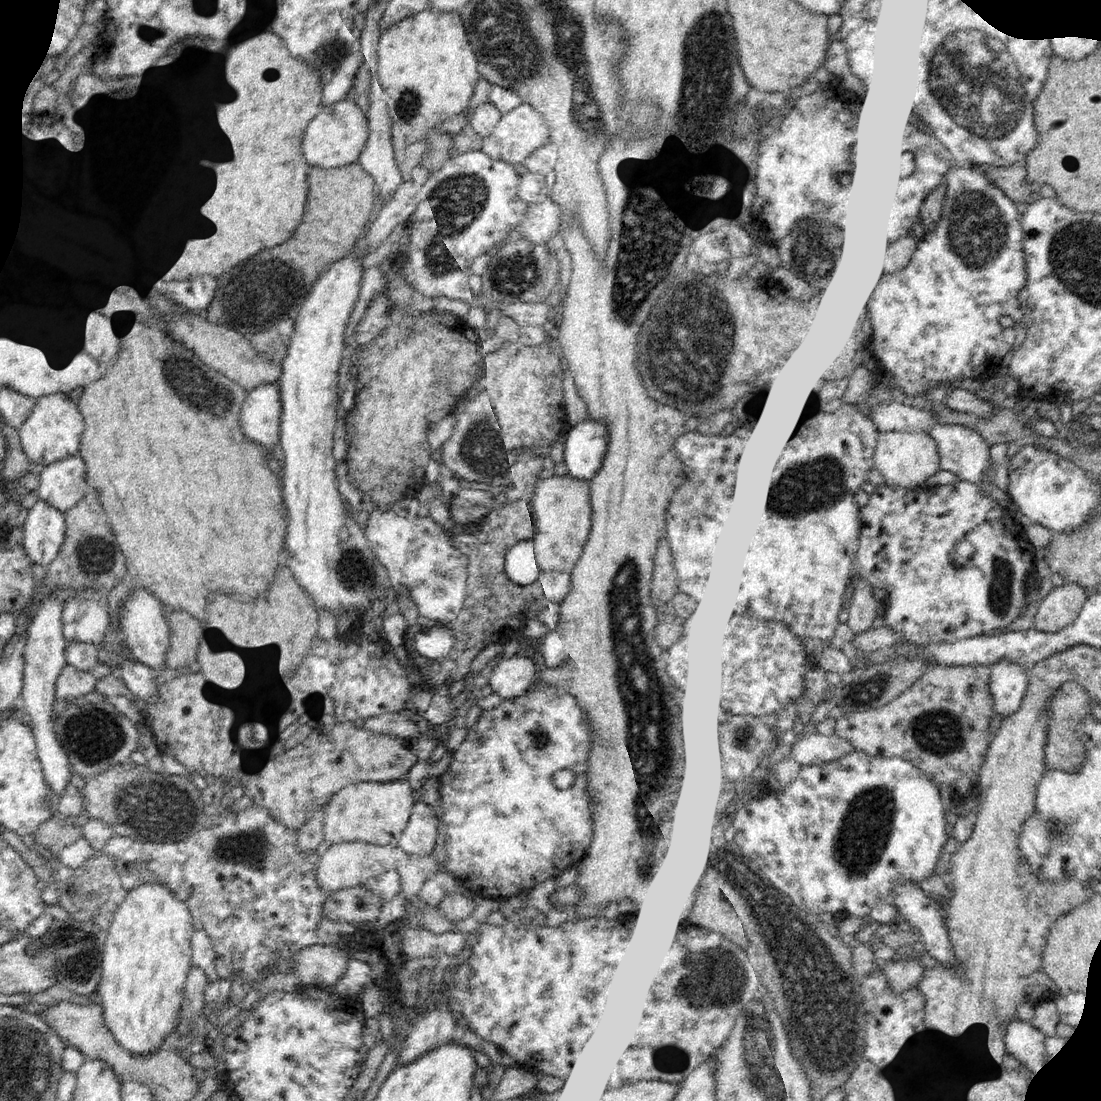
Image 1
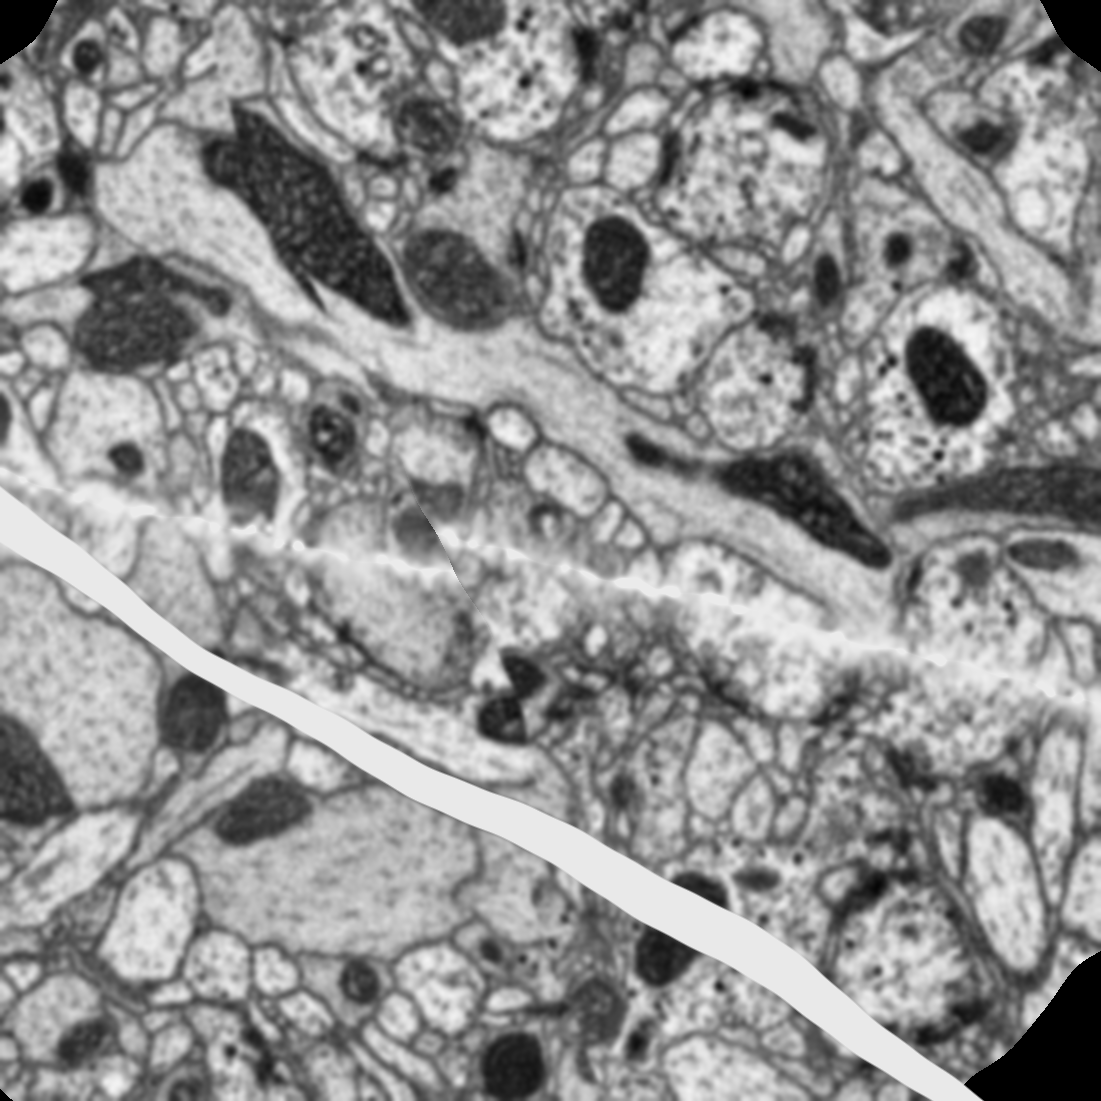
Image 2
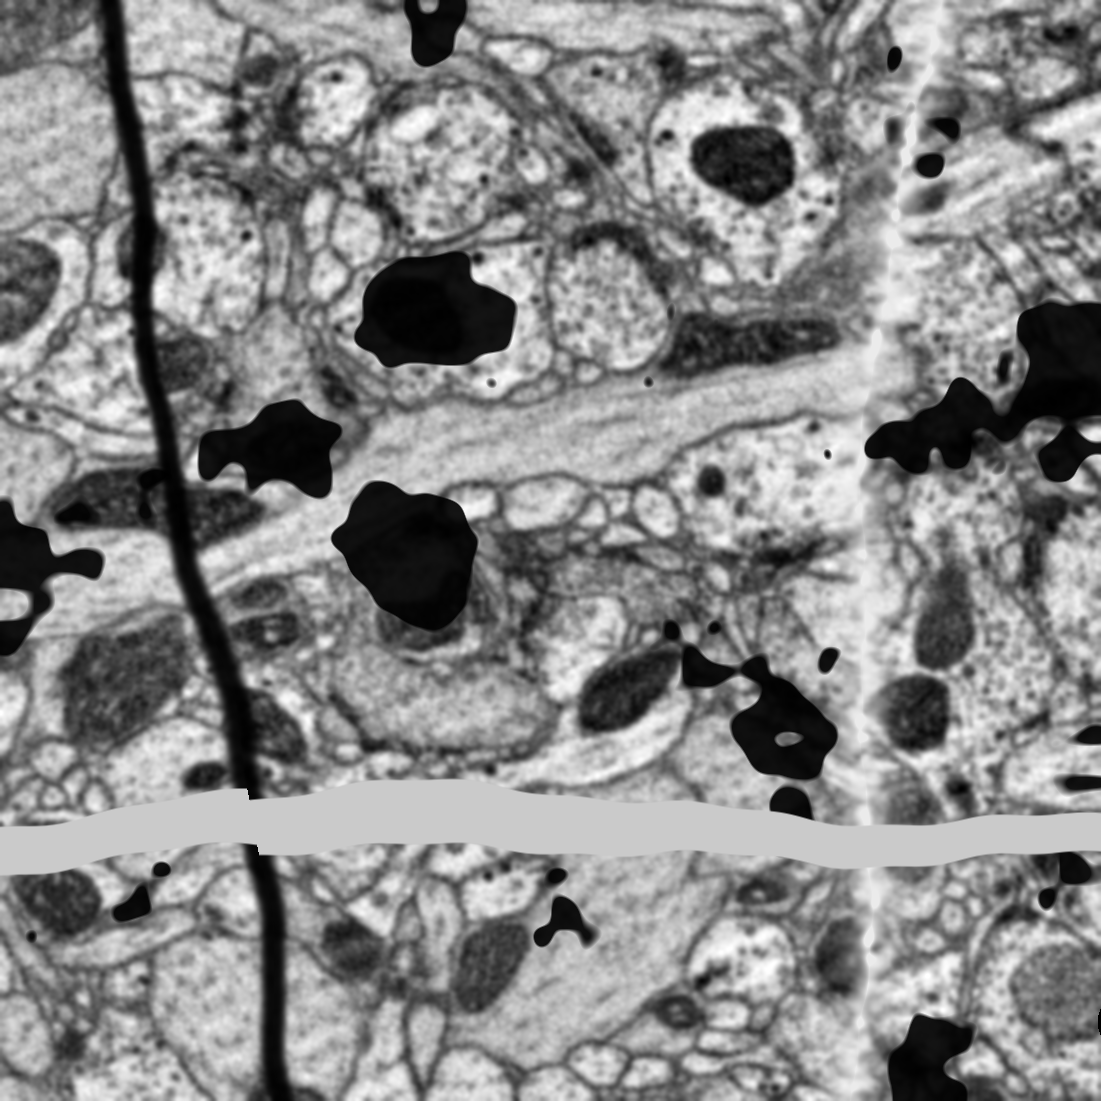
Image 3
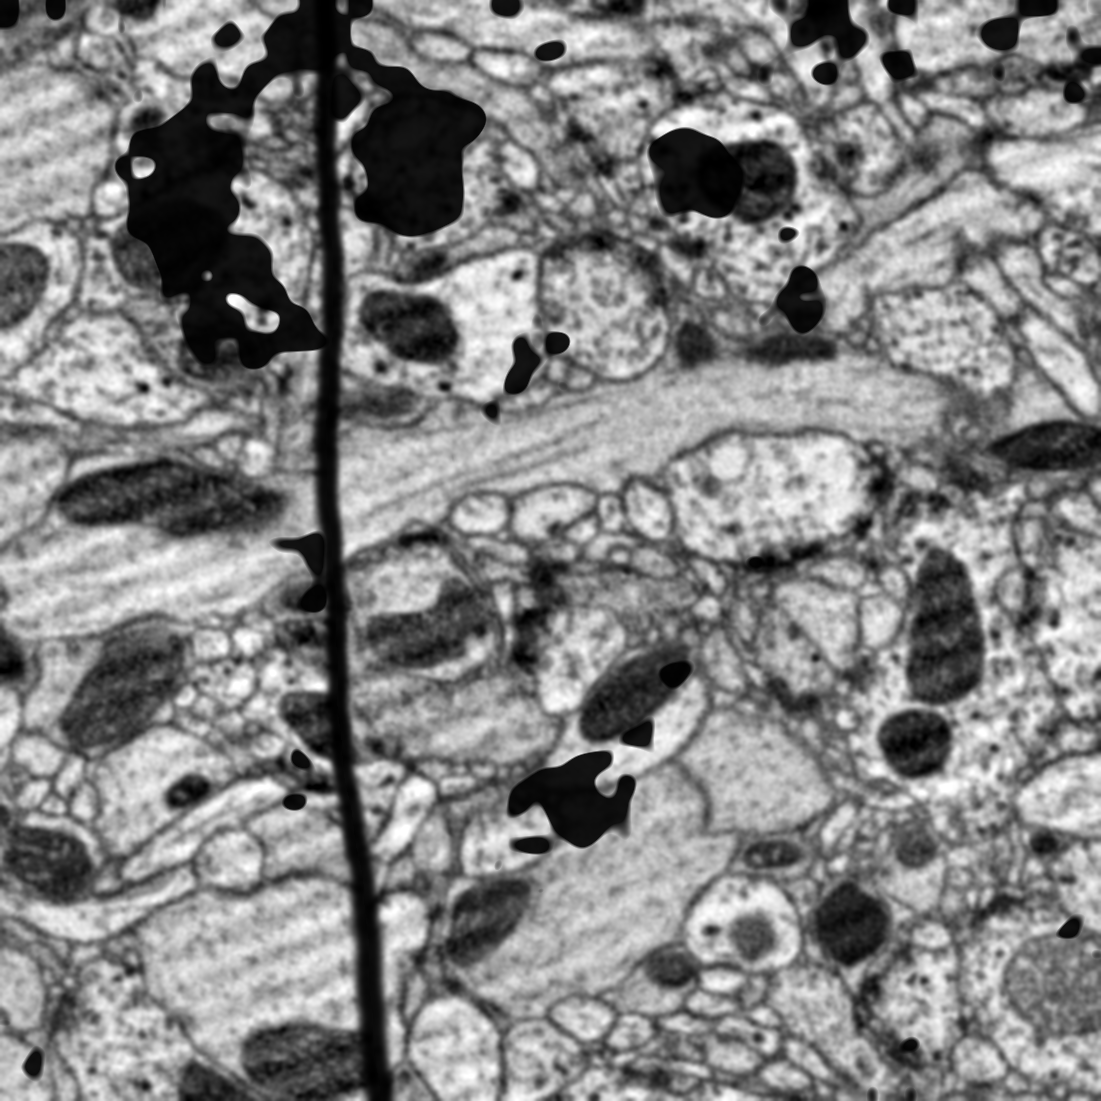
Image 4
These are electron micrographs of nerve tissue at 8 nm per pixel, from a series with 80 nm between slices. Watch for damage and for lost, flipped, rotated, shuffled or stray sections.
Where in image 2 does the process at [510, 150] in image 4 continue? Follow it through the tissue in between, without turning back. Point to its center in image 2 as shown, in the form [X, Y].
[795, 249]

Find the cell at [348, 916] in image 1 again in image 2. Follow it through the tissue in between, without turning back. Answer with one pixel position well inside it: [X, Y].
[792, 813]

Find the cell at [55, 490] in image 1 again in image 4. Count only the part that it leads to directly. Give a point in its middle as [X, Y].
[588, 1019]

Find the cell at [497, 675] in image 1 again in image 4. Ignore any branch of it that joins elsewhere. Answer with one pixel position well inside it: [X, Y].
[648, 510]

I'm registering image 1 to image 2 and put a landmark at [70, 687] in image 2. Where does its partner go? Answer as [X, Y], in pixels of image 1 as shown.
[233, 172]

